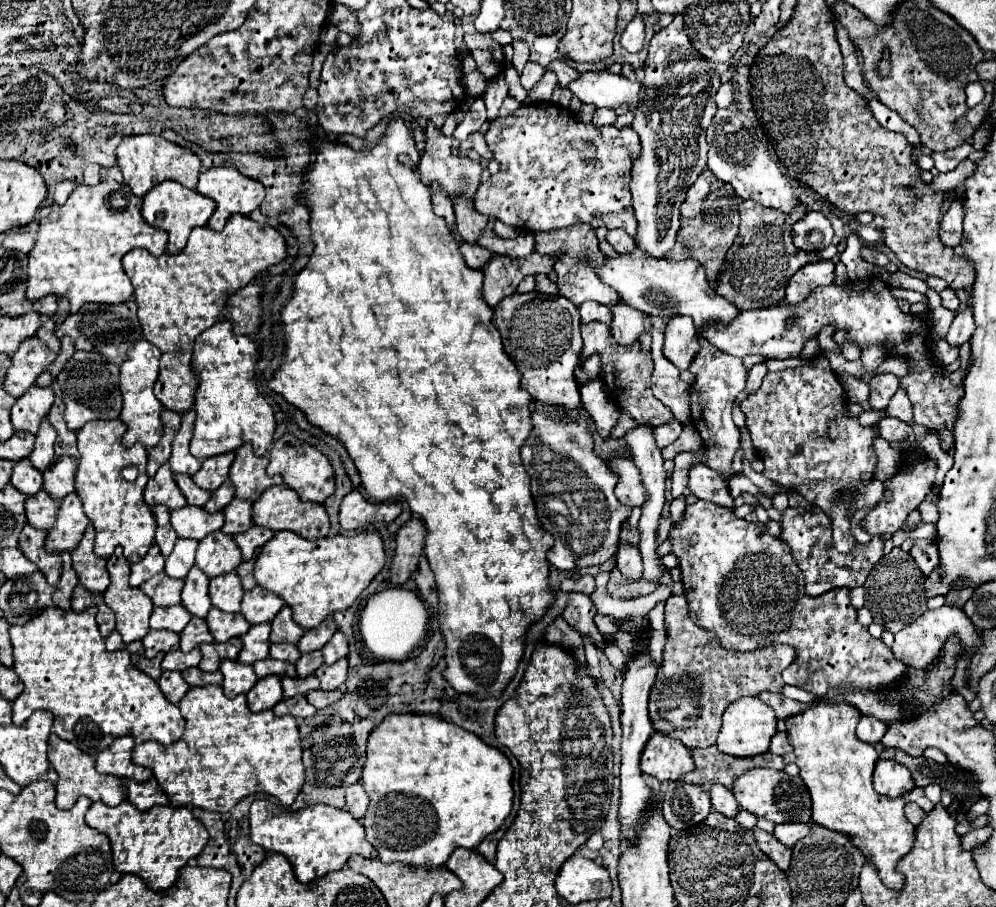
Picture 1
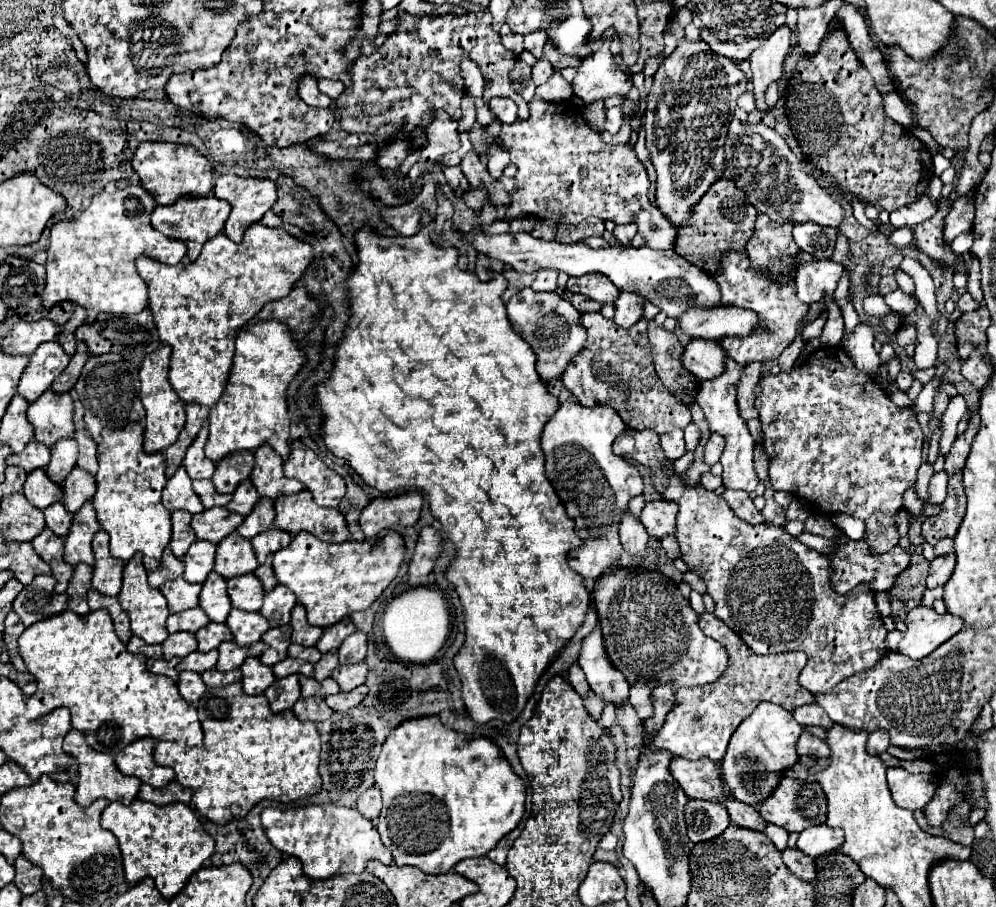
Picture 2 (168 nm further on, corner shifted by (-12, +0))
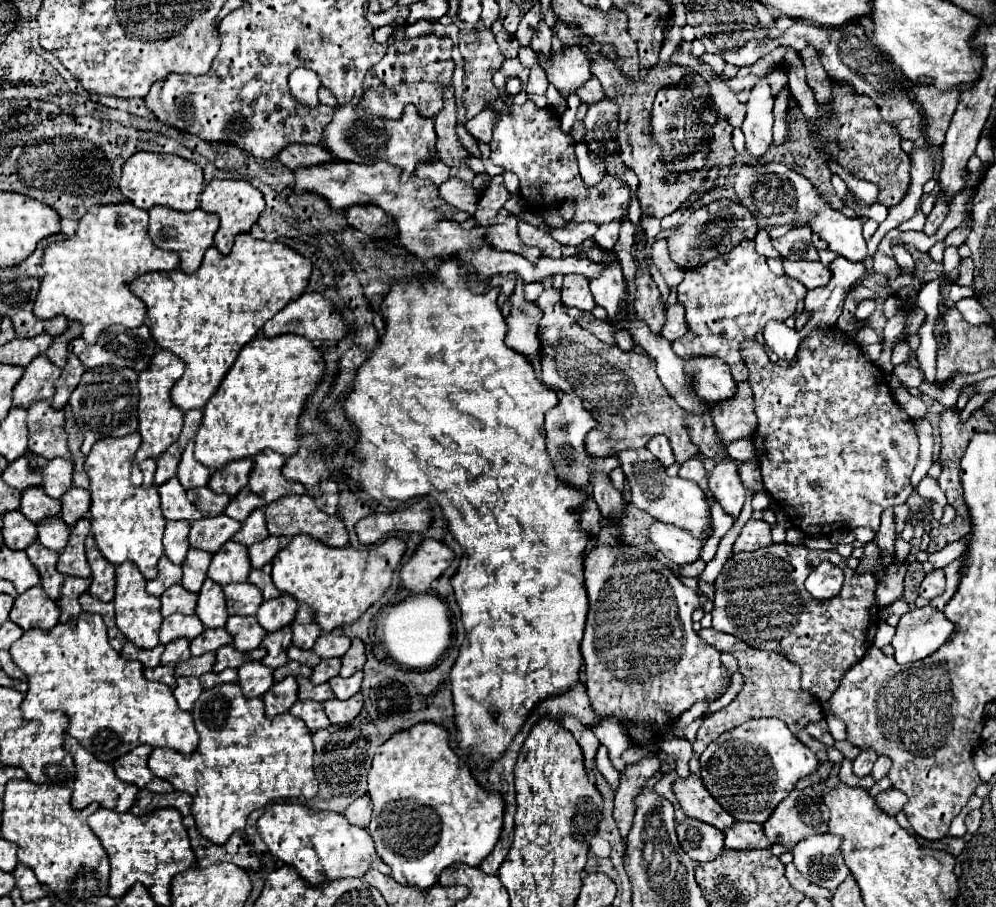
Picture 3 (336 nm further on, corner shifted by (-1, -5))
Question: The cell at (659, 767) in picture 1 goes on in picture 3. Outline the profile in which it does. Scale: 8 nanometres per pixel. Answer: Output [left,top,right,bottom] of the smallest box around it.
[672,773,734,831]

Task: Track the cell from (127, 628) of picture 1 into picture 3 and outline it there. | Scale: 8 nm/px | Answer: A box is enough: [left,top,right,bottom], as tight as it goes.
[114,561,162,649]

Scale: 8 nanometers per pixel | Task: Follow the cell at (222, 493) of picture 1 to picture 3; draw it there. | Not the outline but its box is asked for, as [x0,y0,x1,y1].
[226,487,264,521]

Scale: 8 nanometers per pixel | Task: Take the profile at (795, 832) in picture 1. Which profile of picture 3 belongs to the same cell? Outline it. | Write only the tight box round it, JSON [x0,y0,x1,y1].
[792,833,850,891]

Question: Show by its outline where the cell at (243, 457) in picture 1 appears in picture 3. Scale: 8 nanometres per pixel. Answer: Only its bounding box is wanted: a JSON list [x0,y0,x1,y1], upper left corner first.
[248,449,305,503]

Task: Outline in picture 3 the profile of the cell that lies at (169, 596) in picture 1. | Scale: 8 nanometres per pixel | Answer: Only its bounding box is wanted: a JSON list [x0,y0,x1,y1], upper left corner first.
[160,585,198,617]

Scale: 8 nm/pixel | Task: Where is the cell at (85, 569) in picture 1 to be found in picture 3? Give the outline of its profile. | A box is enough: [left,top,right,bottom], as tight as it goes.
[86,537,114,601]

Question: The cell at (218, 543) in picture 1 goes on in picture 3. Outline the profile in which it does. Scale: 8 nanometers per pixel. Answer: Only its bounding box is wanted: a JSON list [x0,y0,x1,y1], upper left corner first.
[208,541,252,585]

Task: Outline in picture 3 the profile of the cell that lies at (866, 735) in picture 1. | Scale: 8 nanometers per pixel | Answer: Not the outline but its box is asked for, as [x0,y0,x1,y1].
[854,747,876,777]

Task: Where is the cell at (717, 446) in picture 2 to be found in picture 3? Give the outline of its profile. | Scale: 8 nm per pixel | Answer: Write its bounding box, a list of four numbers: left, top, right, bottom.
[712,381,756,447]

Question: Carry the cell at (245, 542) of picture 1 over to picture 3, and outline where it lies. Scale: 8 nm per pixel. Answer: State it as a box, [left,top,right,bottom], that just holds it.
[248,537,286,569]

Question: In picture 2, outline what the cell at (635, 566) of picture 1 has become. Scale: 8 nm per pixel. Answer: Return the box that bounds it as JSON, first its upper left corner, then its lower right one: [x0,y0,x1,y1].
[619,508,649,554]

